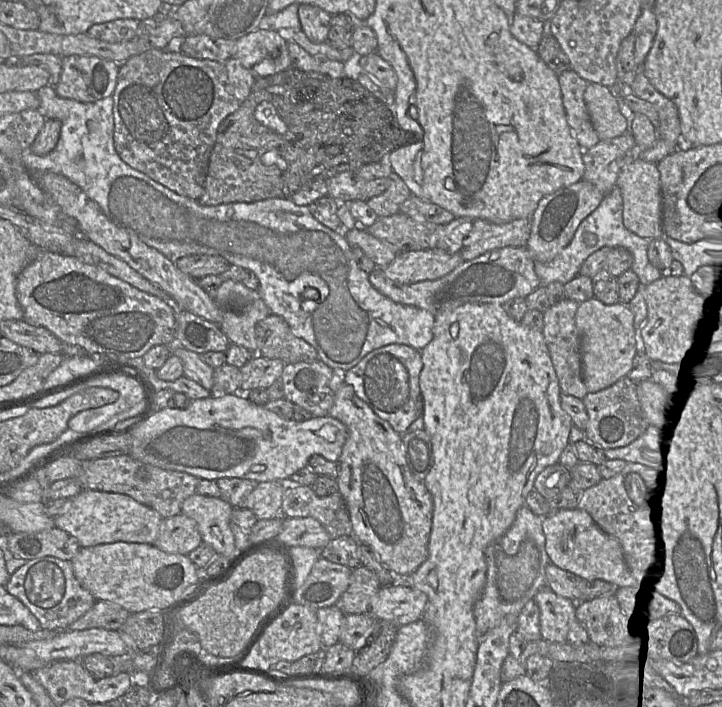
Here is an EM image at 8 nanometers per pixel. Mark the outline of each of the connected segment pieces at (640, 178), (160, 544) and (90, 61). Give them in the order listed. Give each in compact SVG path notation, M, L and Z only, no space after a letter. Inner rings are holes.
M632 155L621 167L616 186L622 194L625 228L647 240L662 238L662 194L657 164L645 162Z
M179 513L163 520L154 545L166 553L188 555L202 542L197 523Z
M96 56L63 57L62 72L55 91L61 98L95 102L112 96L119 69L118 63Z

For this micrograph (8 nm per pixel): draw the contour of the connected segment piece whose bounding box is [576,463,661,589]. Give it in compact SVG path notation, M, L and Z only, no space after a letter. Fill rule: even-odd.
M626 463L621 472L582 491L576 508L588 512L595 523L620 544L623 558L640 589L653 589L661 569L661 552L654 536L656 477L648 468Z

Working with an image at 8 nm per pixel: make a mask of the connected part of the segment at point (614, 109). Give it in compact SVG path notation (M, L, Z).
M589 83L584 92L584 101L600 140L616 138L627 132L627 120L608 87Z

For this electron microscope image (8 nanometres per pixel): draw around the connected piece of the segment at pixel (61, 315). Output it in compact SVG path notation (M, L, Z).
M42 251L20 273L16 284L16 296L23 310L24 321L45 327L63 343L78 346L86 354L132 359L142 357L154 346L171 347L176 344L176 306L73 256Z

